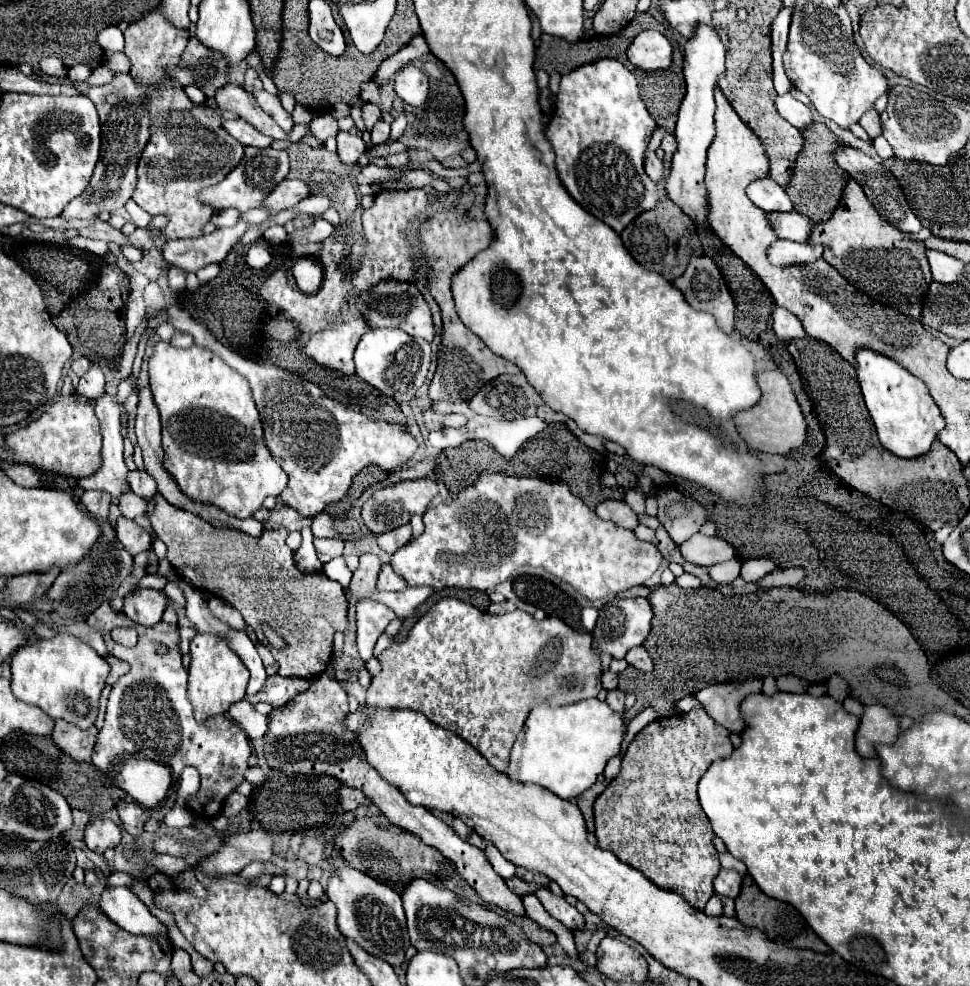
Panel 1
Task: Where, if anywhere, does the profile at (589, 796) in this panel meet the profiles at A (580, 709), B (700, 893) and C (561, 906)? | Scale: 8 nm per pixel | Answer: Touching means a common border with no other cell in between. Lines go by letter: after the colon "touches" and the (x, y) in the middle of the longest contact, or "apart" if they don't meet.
A: touches (585, 789)
B: touches (593, 806)
C: apart

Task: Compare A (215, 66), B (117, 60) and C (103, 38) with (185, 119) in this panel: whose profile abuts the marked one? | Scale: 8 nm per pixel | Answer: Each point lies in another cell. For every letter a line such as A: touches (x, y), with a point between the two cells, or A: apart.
A: touches (176, 65)
B: touches (128, 59)
C: touches (124, 40)

